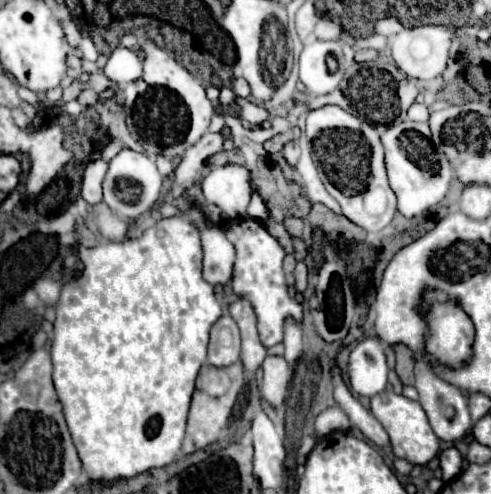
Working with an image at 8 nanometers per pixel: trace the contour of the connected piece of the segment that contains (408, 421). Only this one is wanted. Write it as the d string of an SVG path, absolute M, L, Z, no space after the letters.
M383 391L371 397L371 413L379 419L379 423L387 431L391 451L395 453L395 457L401 457L411 465L427 465L439 453L439 439L431 431L429 419L419 401L411 401L393 391Z

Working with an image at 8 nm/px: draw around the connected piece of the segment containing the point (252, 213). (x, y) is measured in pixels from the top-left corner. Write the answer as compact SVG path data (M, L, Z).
M255 191L255 195L251 197L251 203L249 203L249 207L247 207L247 215L249 215L249 217L255 217L255 219L261 219L261 221L267 221L267 219L269 219L269 211L267 211L267 207L265 207L265 203L263 203L263 199L259 197L257 191Z

